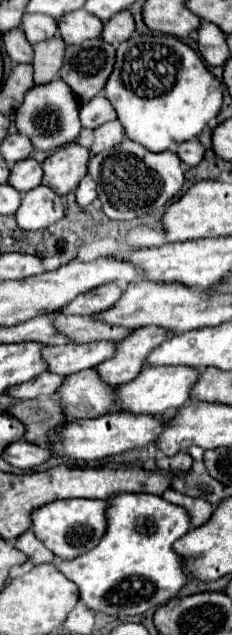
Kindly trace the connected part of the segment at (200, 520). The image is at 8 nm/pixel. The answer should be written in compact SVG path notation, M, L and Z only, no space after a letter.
M167 489L161 497L167 499L169 503L175 503L175 505L183 507L183 509L187 511L193 527L203 525L203 523L211 517L211 513L213 513L213 505L211 505L209 501L205 501L205 499L195 499L195 497L187 497L187 495L177 493L177 491L173 491L173 489Z

